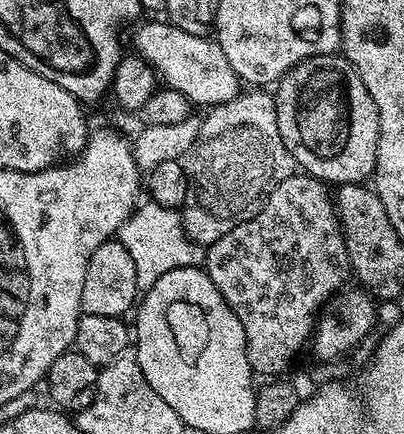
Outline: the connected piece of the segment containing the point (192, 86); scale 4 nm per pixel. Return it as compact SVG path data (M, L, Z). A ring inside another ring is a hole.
M143 21L137 27L139 30L134 34L134 46L138 49L137 57L157 71L161 81L163 78L166 81L163 83L169 89L184 92L184 96L188 96L188 100L195 107L213 108L224 105L228 101L226 78L233 79L235 72L217 41L209 37L192 36L170 25L169 21L161 21Z

